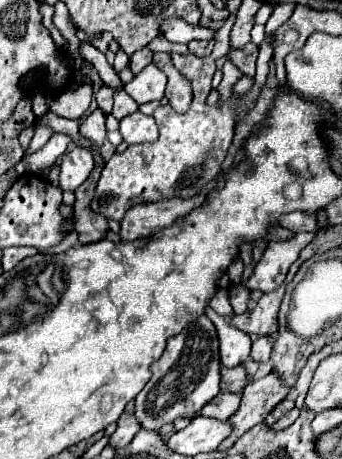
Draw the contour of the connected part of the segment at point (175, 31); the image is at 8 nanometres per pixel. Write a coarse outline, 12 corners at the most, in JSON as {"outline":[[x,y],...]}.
{"outline":[[168,17],[160,33],[172,43],[214,39],[216,31]]}

